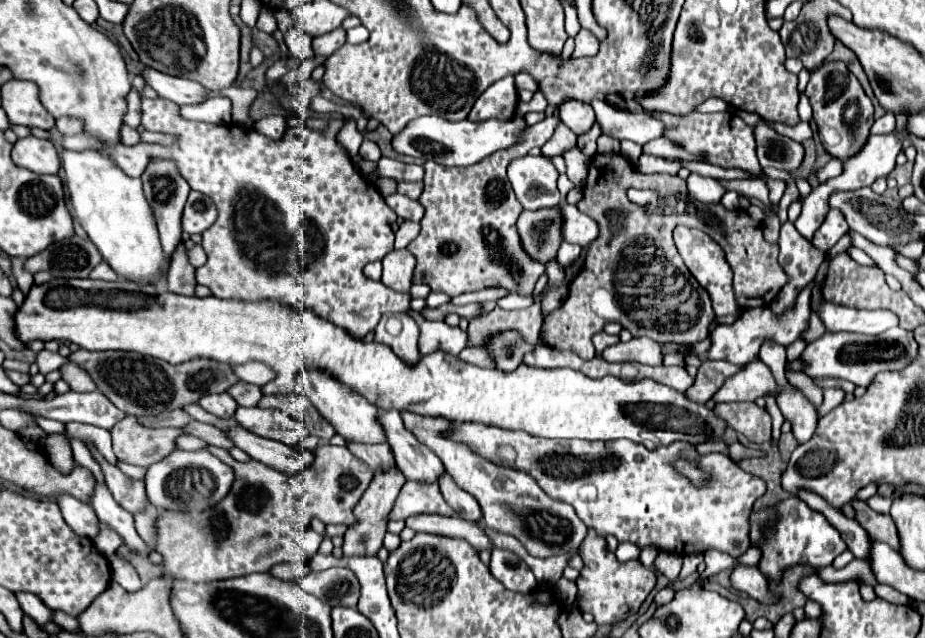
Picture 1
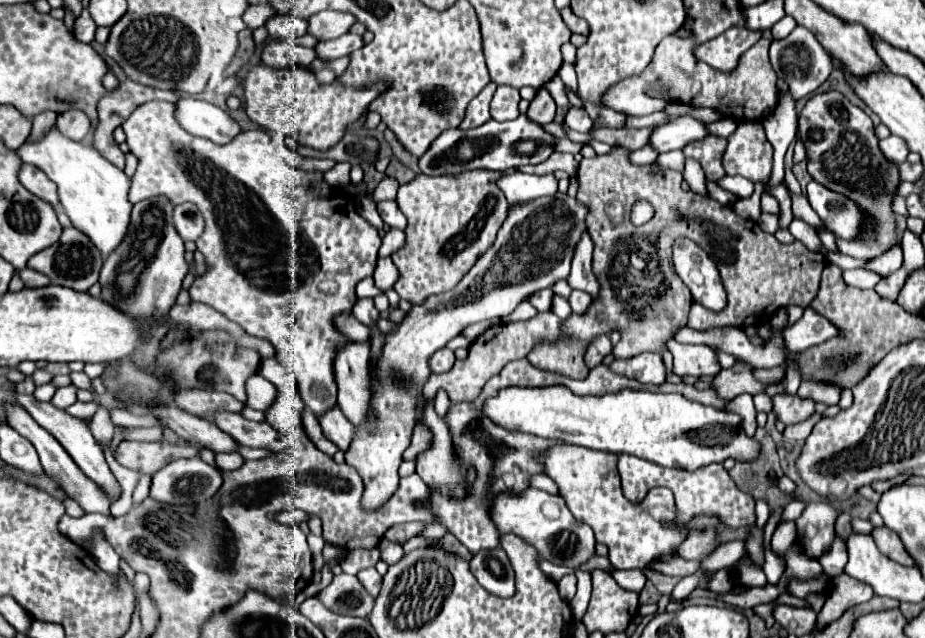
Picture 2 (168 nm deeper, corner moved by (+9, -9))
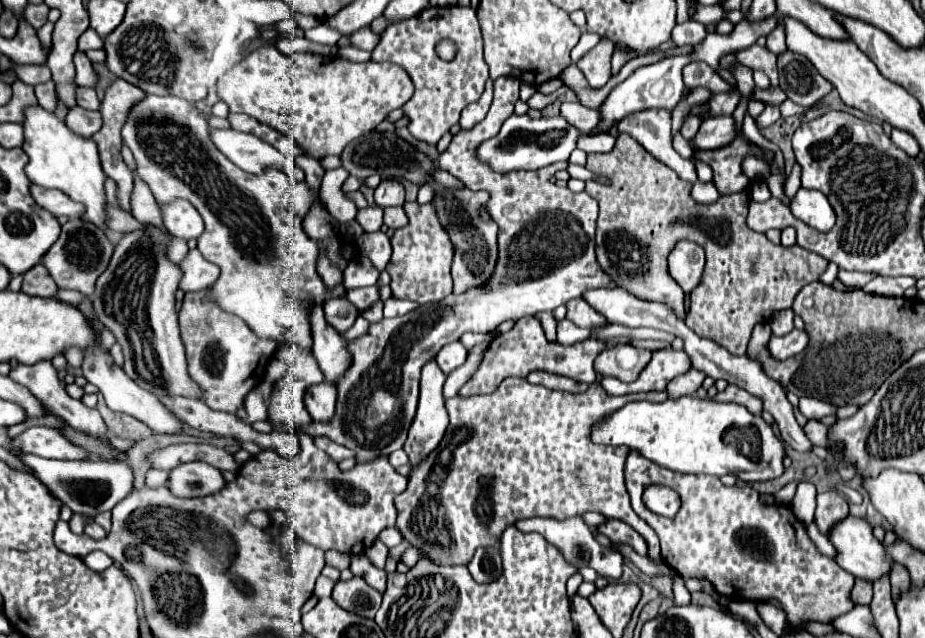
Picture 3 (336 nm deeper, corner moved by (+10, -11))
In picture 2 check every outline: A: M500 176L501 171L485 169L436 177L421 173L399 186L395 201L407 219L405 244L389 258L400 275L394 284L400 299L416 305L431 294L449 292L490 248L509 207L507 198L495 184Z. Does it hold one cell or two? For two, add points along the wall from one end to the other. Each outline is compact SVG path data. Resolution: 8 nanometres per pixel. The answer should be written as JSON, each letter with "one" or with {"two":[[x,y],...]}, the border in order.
{"A":"one"}

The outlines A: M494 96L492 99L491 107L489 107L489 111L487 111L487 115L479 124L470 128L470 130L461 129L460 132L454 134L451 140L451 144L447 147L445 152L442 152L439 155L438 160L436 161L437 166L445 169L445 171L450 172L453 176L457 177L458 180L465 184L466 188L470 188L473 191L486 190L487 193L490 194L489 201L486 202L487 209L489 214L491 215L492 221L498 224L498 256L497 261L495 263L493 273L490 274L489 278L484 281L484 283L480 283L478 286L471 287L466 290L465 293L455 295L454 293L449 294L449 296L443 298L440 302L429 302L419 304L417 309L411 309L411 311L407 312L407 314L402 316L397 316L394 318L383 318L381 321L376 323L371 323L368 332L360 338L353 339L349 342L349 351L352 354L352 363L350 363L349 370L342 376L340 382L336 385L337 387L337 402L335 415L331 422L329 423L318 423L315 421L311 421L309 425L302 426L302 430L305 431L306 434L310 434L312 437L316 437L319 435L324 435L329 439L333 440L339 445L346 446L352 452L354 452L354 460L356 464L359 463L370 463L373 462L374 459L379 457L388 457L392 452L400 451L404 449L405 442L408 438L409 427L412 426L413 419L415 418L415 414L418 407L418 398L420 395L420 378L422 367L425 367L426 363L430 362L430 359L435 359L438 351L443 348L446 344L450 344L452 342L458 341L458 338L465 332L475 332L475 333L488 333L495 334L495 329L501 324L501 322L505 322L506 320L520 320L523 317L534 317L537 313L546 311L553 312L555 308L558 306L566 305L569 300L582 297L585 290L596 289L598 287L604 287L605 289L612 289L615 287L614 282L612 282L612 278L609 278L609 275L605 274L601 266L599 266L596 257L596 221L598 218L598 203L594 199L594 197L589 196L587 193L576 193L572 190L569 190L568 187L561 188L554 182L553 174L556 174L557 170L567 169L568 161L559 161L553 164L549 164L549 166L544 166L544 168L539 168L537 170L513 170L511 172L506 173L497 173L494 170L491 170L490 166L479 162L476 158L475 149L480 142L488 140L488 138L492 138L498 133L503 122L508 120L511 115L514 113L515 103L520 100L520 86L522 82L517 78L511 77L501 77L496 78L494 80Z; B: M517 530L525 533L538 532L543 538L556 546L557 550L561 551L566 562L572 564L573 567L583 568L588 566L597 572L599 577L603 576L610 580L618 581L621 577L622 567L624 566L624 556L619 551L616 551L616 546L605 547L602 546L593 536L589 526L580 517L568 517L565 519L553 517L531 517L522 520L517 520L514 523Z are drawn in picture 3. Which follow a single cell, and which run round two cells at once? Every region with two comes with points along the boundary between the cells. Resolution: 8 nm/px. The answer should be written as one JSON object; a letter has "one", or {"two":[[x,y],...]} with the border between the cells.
{"A":"one","B":"one"}

